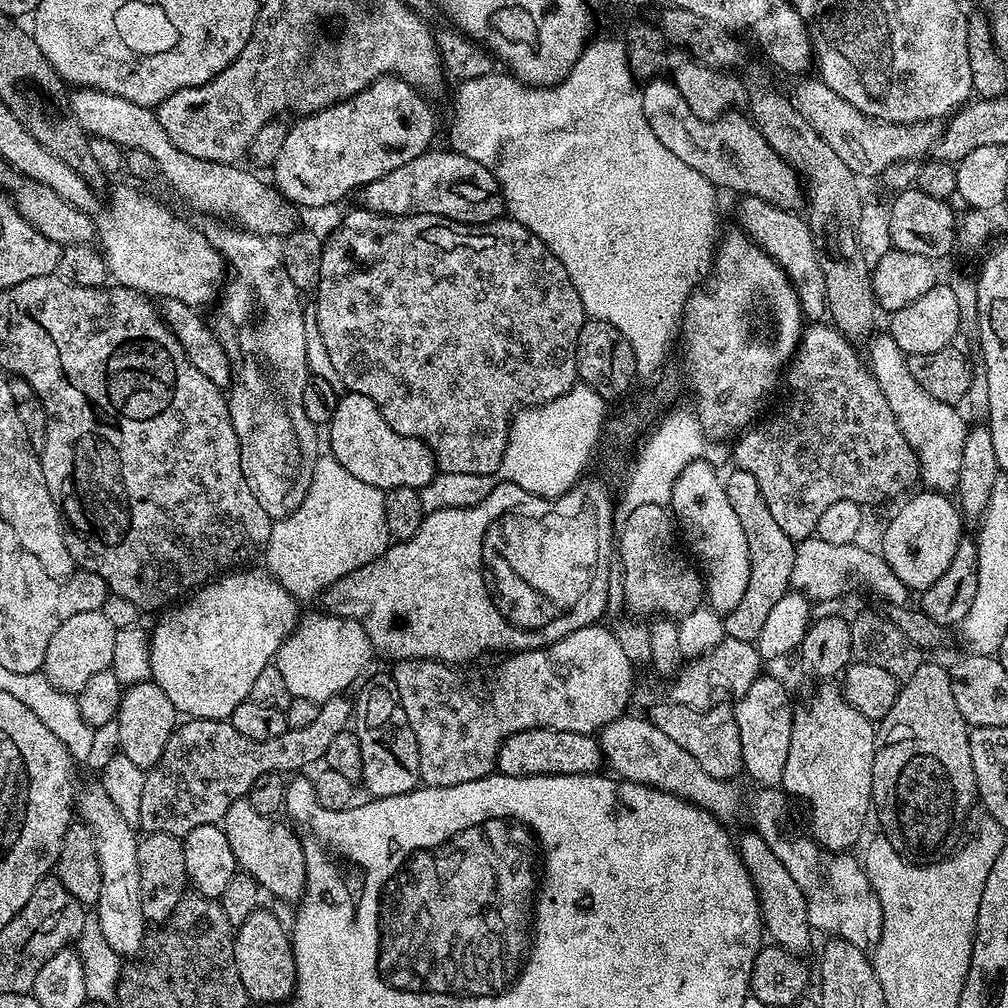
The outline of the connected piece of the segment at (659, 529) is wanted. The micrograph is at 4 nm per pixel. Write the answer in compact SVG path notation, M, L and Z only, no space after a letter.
M662 504L638 506L634 514L623 517L622 523L624 529L618 532L618 572L624 600L632 611L629 613L640 618L653 614L681 618L701 607L706 600L704 578L686 555L669 509Z

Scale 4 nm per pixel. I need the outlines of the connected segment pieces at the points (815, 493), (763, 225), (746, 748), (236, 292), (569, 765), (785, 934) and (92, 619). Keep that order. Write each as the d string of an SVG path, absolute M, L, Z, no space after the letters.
M831 323L805 327L796 346L796 355L786 369L788 401L784 409L774 420L753 423L734 440L733 465L746 470L746 474L754 474L774 522L778 522L794 542L809 539L816 531L818 518L822 518L823 511L834 506L834 502L849 500L869 506L874 500L903 497L921 483L916 452L910 442L906 442L894 418L894 410L890 410L890 402L886 402L886 394L882 394L872 376L871 367L855 348L853 341Z
M745 195L740 201L742 202L736 208L736 216L740 219L739 227L742 232L784 268L795 285L803 315L811 318L816 312L816 304L812 299L824 291L824 275L820 269L818 249L815 240L812 239L807 219L803 215L795 216L795 211L773 207L770 201L761 197Z
M762 674L735 701L738 738L742 738L742 762L746 776L760 788L783 785L786 774L786 754L790 754L790 730L794 700L788 697L784 684L768 674Z
M216 222L212 229L207 229L206 235L230 269L230 279L223 285L218 300L220 309L216 312L216 321L213 319L210 327L227 352L234 373L234 383L227 393L228 409L240 442L240 465L244 471L244 481L258 498L262 510L266 510L273 521L283 520L306 498L314 478L316 462L322 456L321 433L320 436L316 433L319 432L317 425L312 424L310 418L306 418L306 410L302 410L302 390L306 390L310 375L308 328L304 325L304 308L300 305L302 293L294 286L294 282L290 282L290 274L286 274L279 251L275 247L271 248L268 245L271 243L265 237L255 236L228 222Z
M531 728L510 734L496 756L502 776L591 776L602 768L600 742L595 735L553 728Z
M748 830L744 837L739 837L738 851L750 878L756 887L756 893L760 899L760 912L764 921L765 933L770 937L771 943L779 944L788 952L804 954L804 951L812 944L814 929L808 922L808 907L806 898L802 894L798 882L794 882L794 877L786 866L766 846L766 842L754 830Z
M83 612L74 614L74 618L66 618L58 630L54 630L54 638L50 638L50 646L46 646L43 673L60 692L75 694L86 686L92 675L98 670L112 668L114 658L114 634L116 628L110 626L106 614L99 612Z

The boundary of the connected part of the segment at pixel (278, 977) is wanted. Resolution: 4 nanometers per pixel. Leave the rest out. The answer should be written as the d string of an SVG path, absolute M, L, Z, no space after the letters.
M261 906L250 914L250 918L246 918L246 922L239 924L234 935L238 978L242 978L242 986L246 986L249 1001L283 1005L296 988L296 959L290 932L282 928L271 907Z

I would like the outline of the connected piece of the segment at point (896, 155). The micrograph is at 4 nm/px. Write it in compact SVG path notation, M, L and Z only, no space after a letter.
M819 78L798 83L795 90L792 90L792 97L802 116L814 126L815 132L834 150L834 154L837 154L846 166L850 166L850 170L857 178L864 178L864 176L879 177L890 166L919 161L919 156L925 155L924 157L927 157L935 149L936 143L940 141L942 128L937 121L923 120L917 124L889 124L887 120L876 120L873 116L859 112L841 95L834 94L833 90Z

